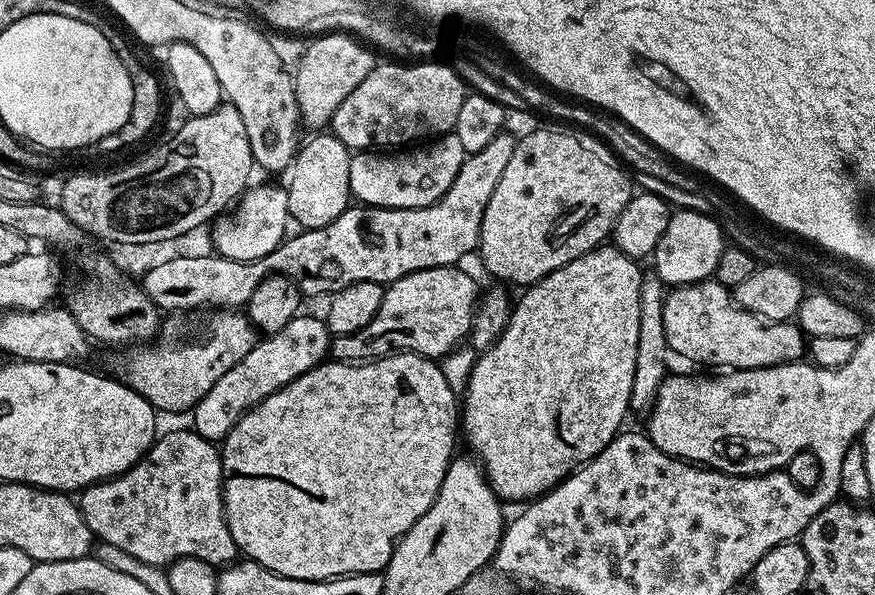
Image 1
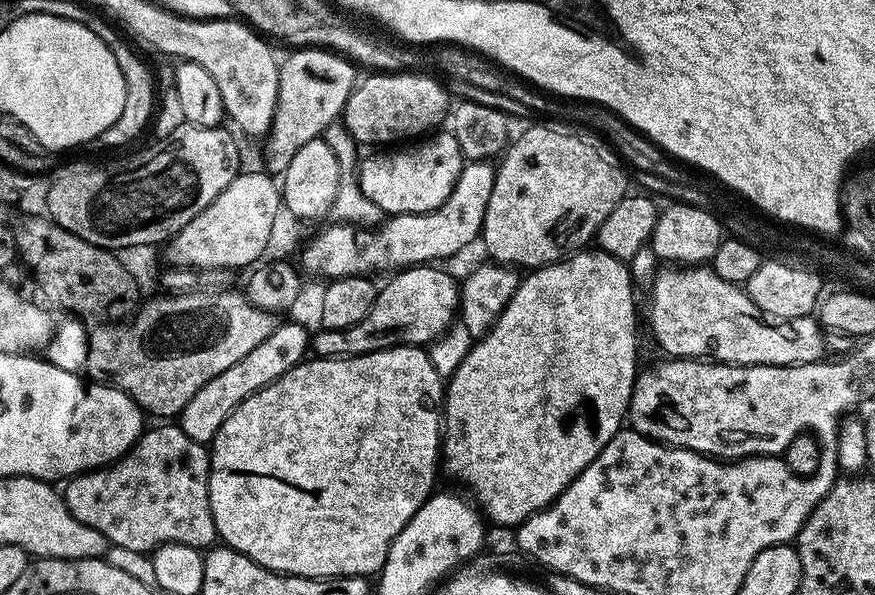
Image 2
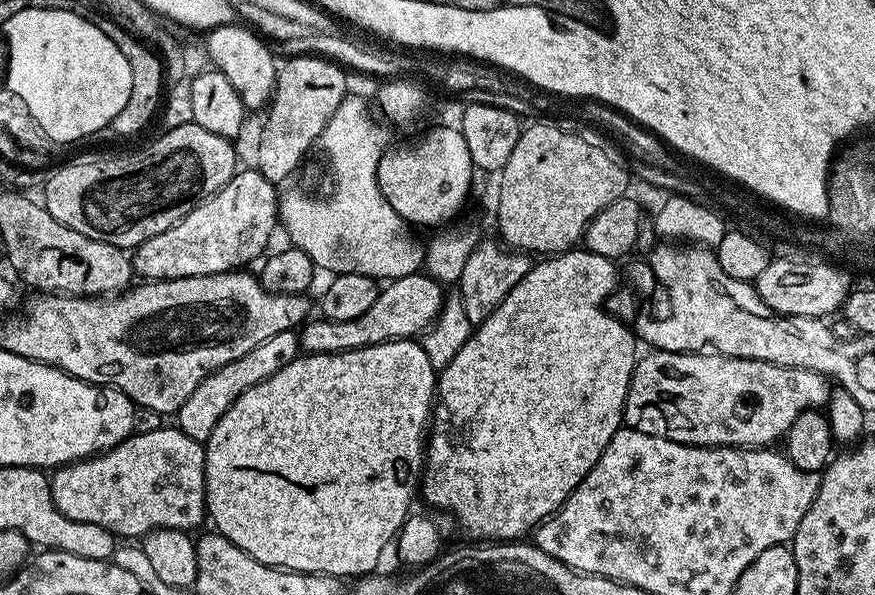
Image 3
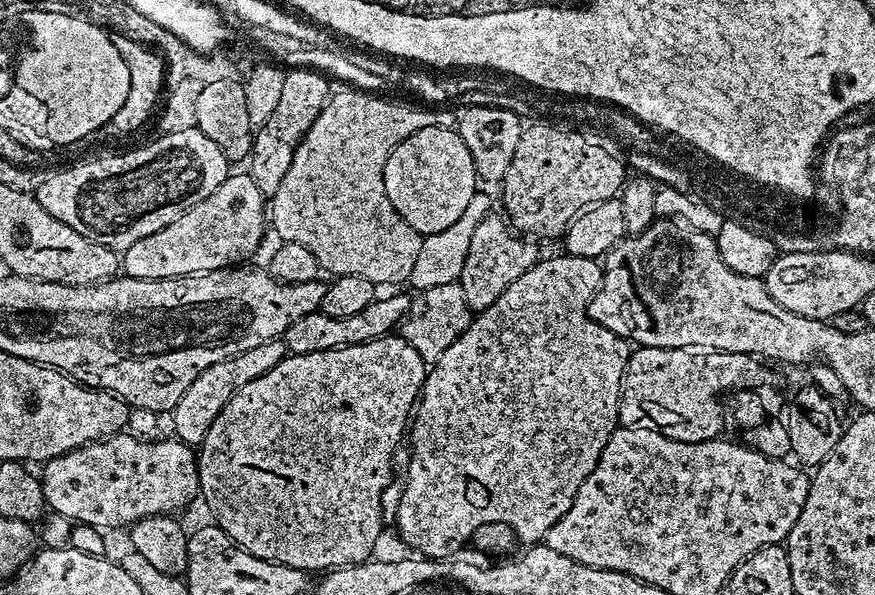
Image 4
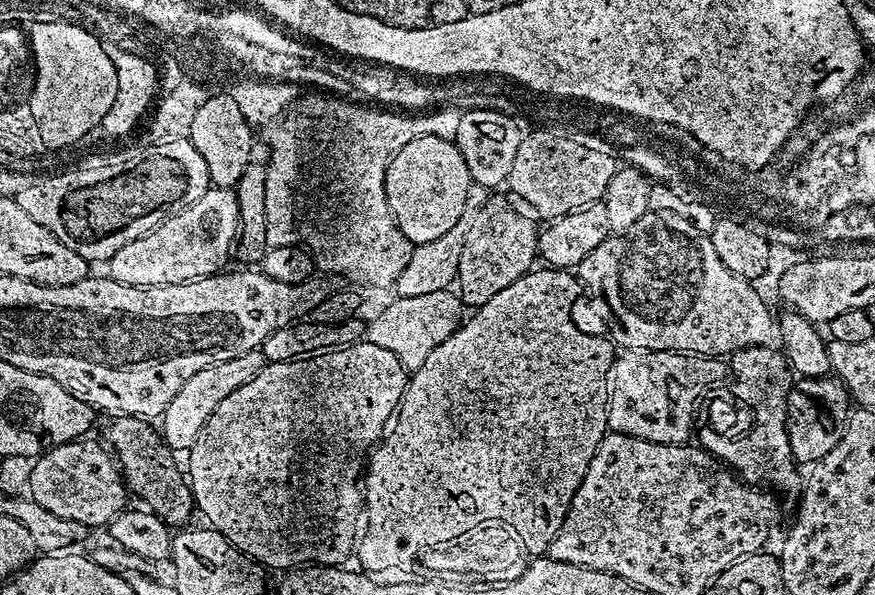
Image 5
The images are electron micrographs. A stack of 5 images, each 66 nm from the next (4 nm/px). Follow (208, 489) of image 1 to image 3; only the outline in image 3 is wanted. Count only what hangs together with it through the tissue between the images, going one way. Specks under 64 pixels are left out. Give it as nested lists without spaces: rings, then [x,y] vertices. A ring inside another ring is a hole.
[[[171,427],[137,431],[107,452],[55,469],[50,476],[54,506],[74,523],[94,523],[120,538],[143,538],[155,528],[177,528],[180,532],[188,532],[198,527],[206,520],[204,444],[192,440],[179,427]]]

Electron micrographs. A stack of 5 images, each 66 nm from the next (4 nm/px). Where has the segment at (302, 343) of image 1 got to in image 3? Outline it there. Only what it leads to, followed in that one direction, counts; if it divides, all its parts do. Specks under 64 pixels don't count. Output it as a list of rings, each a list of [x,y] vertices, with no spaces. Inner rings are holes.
[[[286,330],[282,334],[274,334],[274,338],[266,338],[266,342],[254,346],[246,354],[242,354],[242,358],[229,364],[221,364],[206,379],[200,381],[198,387],[192,389],[190,398],[186,398],[186,402],[182,402],[180,411],[175,413],[175,423],[180,431],[187,434],[192,440],[206,442],[210,438],[214,426],[218,426],[218,418],[222,418],[222,414],[226,414],[228,407],[243,392],[250,390],[250,386],[270,378],[270,374],[282,370],[282,366],[294,362],[301,352],[300,338],[295,331]]]

